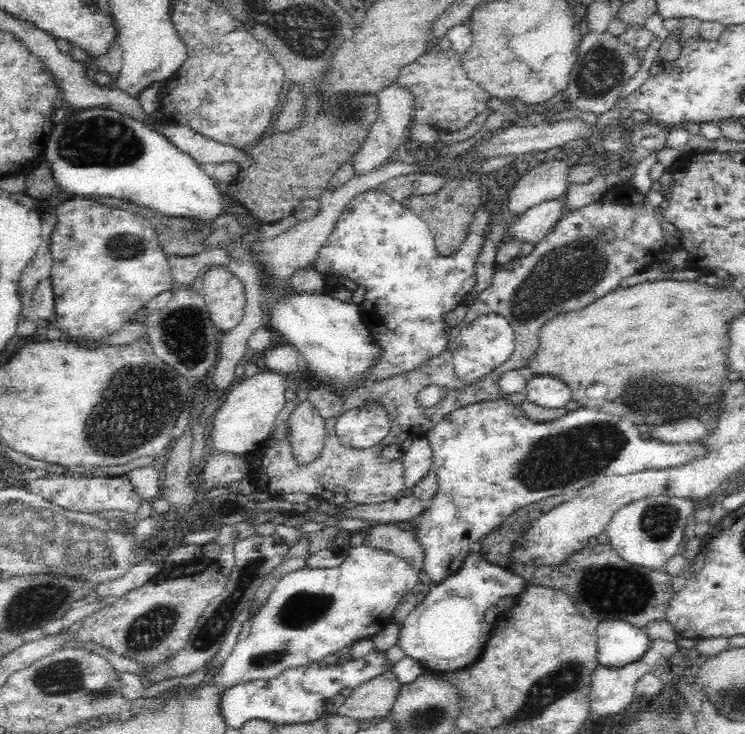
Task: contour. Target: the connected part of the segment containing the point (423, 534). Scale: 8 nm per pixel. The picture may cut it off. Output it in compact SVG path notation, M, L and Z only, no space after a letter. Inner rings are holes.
M505 399L480 401L449 412L426 434L432 451L431 470L436 475L436 492L424 510L411 522L416 543L422 547L423 570L434 584L453 576L469 555L468 546L481 542L511 514L549 496L576 492L599 476L624 476L656 468L670 468L700 454L698 443L666 444L642 438L637 426L622 414L600 409L578 408L560 418L534 422L524 418Z

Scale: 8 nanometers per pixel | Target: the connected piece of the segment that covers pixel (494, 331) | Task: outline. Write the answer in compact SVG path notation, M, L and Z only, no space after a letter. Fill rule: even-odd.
M490 313L479 316L472 324L461 330L453 354L456 374L464 384L476 383L497 361L507 359L514 348L515 338L509 320L500 314Z

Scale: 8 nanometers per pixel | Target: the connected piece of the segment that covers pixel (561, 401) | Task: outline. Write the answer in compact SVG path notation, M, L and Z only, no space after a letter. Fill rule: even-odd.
M545 377L527 382L524 390L527 401L543 409L556 410L566 407L571 400L571 391L564 384L560 384L560 380Z

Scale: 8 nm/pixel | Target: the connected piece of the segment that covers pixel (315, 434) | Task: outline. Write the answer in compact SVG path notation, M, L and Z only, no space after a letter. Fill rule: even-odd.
M308 401L300 403L288 416L285 432L292 462L296 465L315 461L325 447L324 419Z

